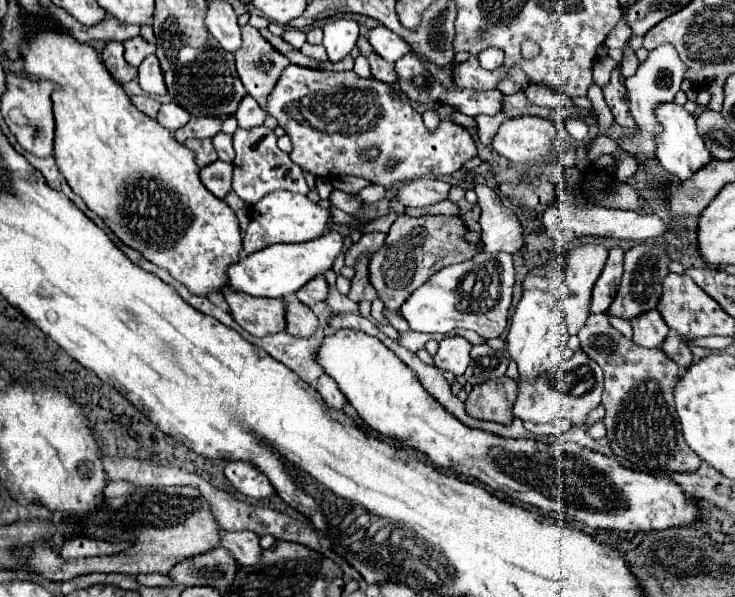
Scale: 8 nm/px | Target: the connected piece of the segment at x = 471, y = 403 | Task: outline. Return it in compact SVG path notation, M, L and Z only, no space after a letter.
M510 377L490 379L486 383L474 385L466 399L468 415L476 419L488 419L498 423L510 423L514 419L512 405L518 395L518 383Z

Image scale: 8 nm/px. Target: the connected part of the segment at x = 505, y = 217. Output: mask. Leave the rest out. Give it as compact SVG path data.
M474 183L472 189L478 195L478 205L482 209L482 243L488 253L516 253L522 247L522 227L518 217L506 209L492 187L486 183Z

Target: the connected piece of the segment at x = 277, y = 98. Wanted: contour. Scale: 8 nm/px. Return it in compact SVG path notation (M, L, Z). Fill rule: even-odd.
M292 63L292 65L288 65L288 67L282 71L282 75L280 75L276 87L274 87L274 91L270 93L270 99L268 99L268 113L270 113L272 117L278 119L280 127L282 127L282 129L286 131L286 135L290 135L290 139L292 139L292 153L290 153L290 159L292 159L296 165L300 165L302 169L314 173L316 177L354 175L354 177L364 177L364 179L368 179L370 183L378 183L378 185L382 185L382 187L386 187L386 189L396 189L396 185L400 185L400 183L404 183L404 181L410 181L410 179L416 179L416 177L424 177L426 173L432 175L432 177L448 177L448 175L452 175L454 171L458 171L458 169L462 167L464 161L476 157L476 145L474 145L474 141L470 139L468 129L464 129L462 125L454 123L454 121L446 121L446 119L440 121L440 125L438 125L436 129L428 129L428 127L424 125L424 121L422 121L422 115L420 115L400 93L396 93L394 87L390 87L388 83L382 83L382 81L378 81L378 79L374 79L374 77L362 79L362 77L358 77L354 71L340 71L340 73L338 73L338 71L328 71L328 69L294 67L294 63ZM370 147L378 147L378 157L376 157L376 159L370 159L370 157L366 155L366 151L370 151ZM388 163L394 163L394 167L388 169Z

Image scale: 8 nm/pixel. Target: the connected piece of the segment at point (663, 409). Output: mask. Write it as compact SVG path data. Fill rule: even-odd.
M606 313L590 315L586 325L580 329L578 339L580 349L604 369L604 423L608 429L610 449L622 461L622 465L652 475L696 471L702 461L694 451L688 449L674 409L672 389L680 377L680 367L668 359L662 349L638 347L632 339L618 335L618 331L610 327Z

